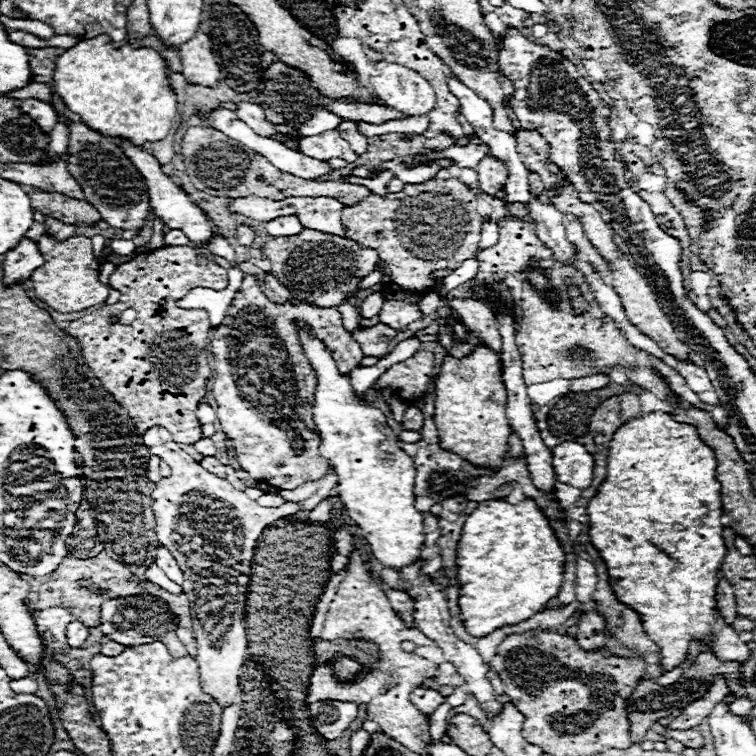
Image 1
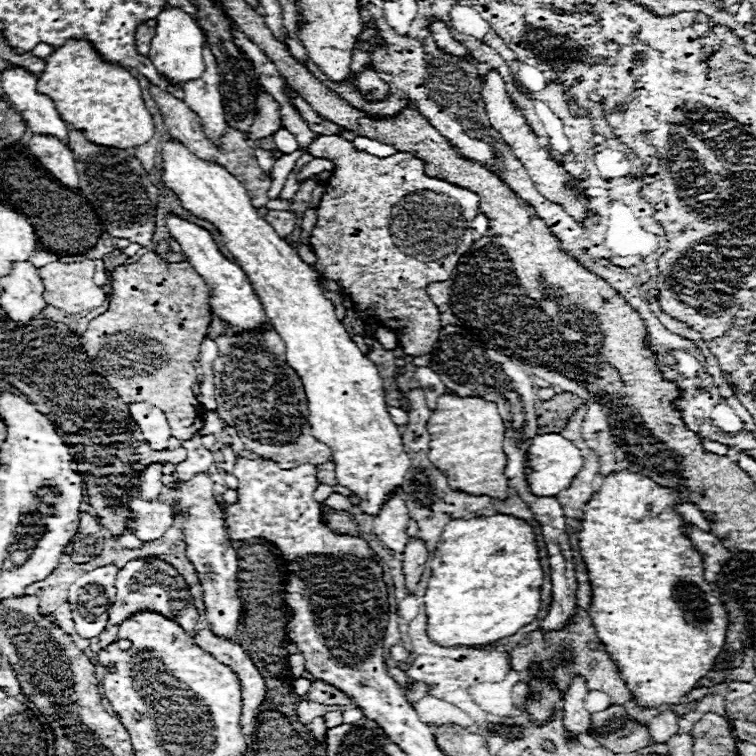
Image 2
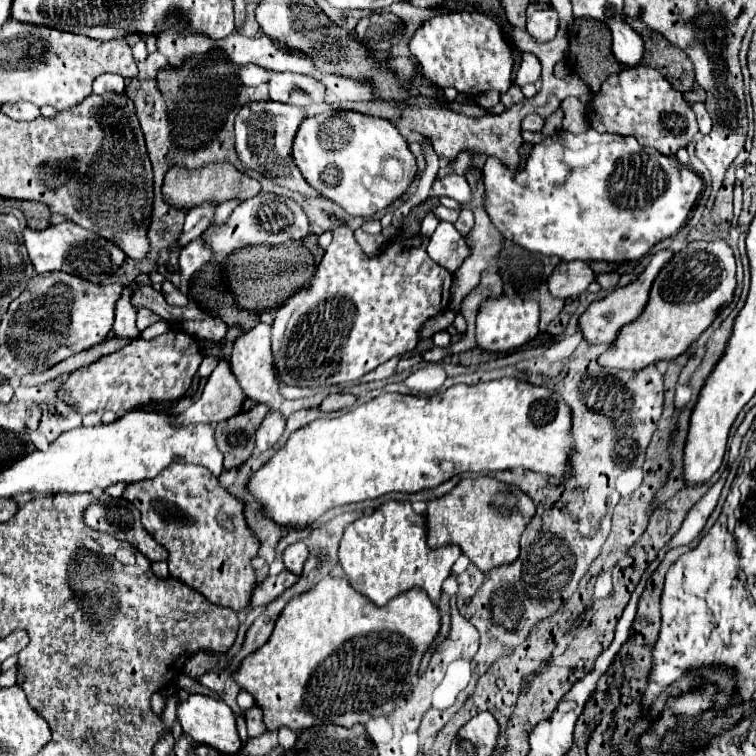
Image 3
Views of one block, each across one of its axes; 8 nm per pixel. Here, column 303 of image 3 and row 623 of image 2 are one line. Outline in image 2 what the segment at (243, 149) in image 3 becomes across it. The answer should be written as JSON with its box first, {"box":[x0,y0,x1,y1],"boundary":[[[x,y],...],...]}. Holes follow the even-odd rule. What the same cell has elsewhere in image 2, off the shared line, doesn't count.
{"box":[108,558,198,634],"boundary":[[[158,558],[132,560],[116,574],[116,590],[118,590],[116,600],[114,600],[112,608],[108,610],[108,624],[118,626],[124,620],[128,620],[128,616],[148,610],[148,612],[160,612],[162,616],[176,620],[176,624],[180,624],[180,628],[184,628],[184,632],[190,632],[190,634],[194,632],[194,626],[198,620],[196,606],[194,606],[190,594],[176,594],[178,590],[188,590],[188,586],[186,586],[184,578],[170,564],[166,564]]]}

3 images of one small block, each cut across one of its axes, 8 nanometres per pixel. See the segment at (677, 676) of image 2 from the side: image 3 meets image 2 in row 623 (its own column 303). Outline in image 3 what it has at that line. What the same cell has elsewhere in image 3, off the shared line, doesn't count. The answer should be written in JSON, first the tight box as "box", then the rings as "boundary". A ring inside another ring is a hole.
{"box":[234,576,438,732],"boundary":[[[326,576],[310,592],[304,592],[286,604],[268,642],[242,660],[240,668],[234,672],[234,680],[254,696],[256,706],[264,712],[268,730],[290,726],[294,732],[300,732],[318,724],[350,728],[358,722],[366,724],[376,716],[390,716],[398,708],[418,678],[416,672],[422,654],[438,630],[438,608],[420,588],[406,590],[380,608],[358,594],[346,578]]]}

